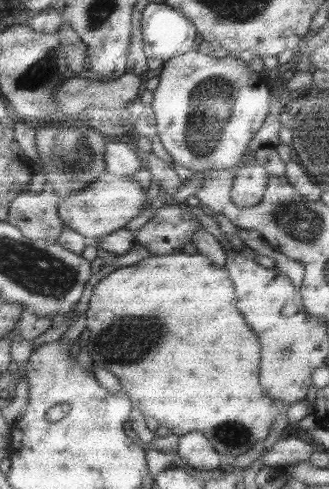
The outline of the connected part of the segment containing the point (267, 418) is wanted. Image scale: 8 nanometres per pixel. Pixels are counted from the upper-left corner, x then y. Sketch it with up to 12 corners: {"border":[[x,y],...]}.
{"border":[[111,268],[85,315],[134,409],[221,456],[277,403],[225,268]]}

